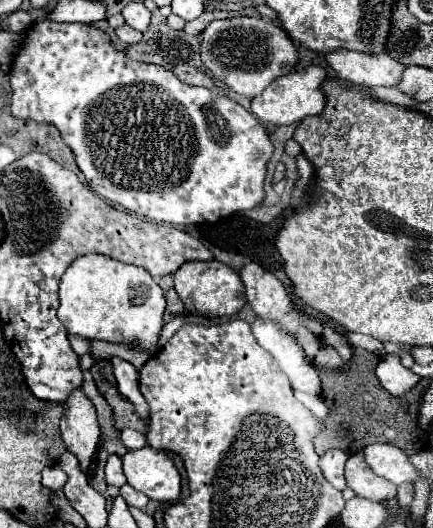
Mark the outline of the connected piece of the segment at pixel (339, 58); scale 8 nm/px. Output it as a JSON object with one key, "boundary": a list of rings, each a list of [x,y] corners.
{"boundary":[[[333,51],[327,63],[345,81],[365,87],[397,87],[401,73],[407,69],[387,55],[365,55],[357,51]]]}

